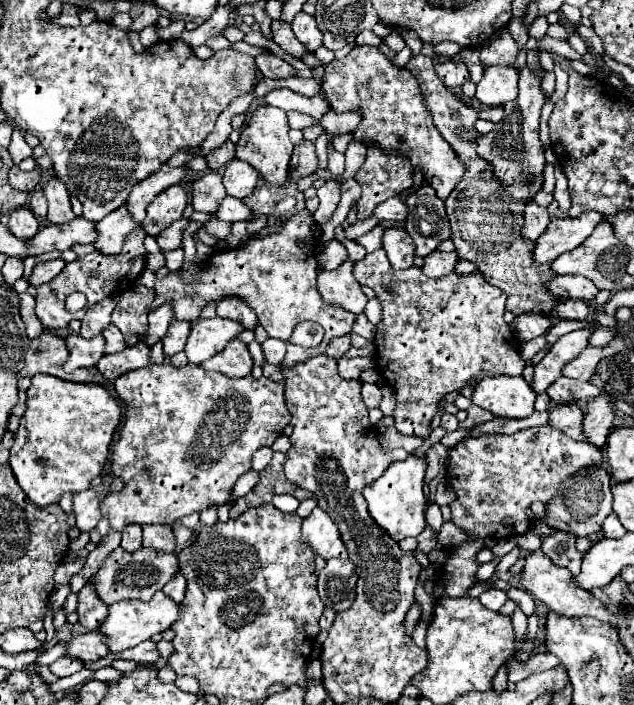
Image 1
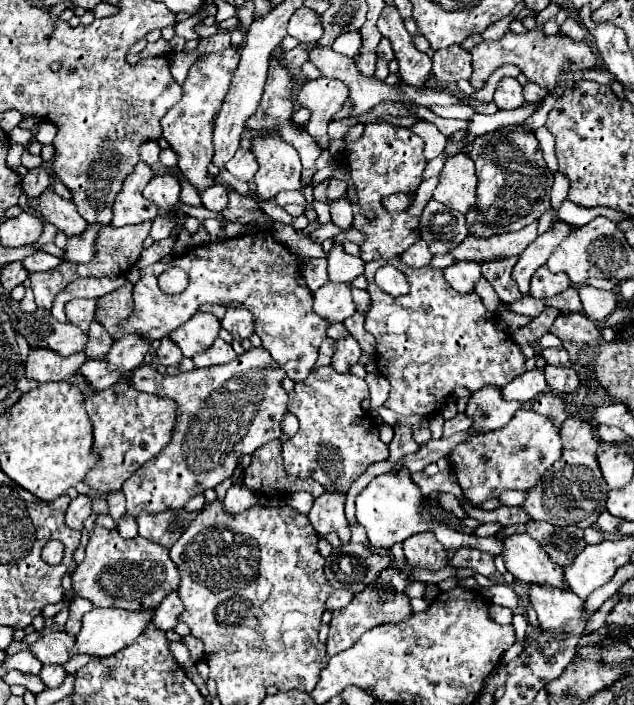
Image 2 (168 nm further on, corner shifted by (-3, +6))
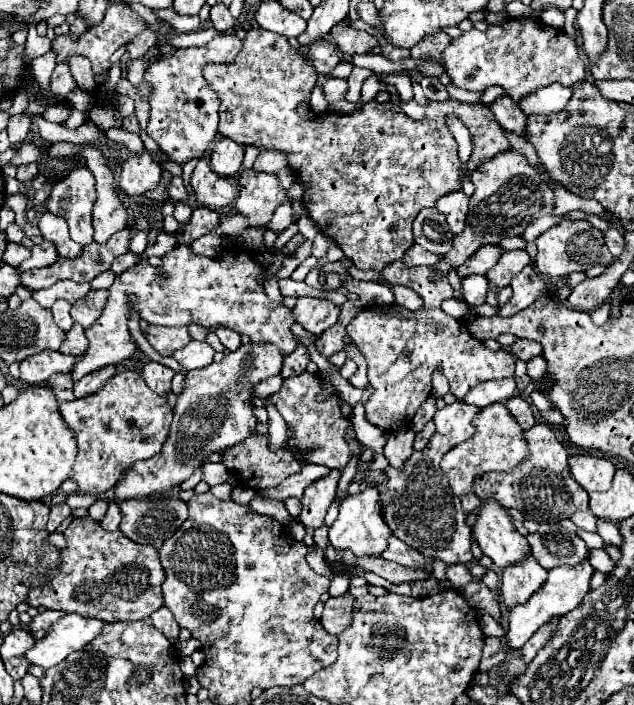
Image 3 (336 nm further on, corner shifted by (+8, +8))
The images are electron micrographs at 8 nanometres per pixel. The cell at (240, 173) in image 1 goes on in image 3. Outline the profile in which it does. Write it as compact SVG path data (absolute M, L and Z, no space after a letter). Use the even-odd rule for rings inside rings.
M227 137L217 139L211 149L213 171L221 177L235 177L243 163L243 147Z

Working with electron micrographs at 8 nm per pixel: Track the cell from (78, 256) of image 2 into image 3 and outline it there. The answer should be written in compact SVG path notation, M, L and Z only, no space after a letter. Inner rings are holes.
M43 241L41 245L35 245L31 249L31 253L33 255L25 263L21 263L19 271L29 271L29 269L35 269L35 267L49 267L49 265L57 263L57 259L59 259L57 247L49 241Z

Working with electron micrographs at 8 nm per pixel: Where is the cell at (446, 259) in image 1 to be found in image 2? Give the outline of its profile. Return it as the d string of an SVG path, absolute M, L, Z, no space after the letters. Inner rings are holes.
M456 261L454 265L444 269L446 281L452 285L452 289L460 293L472 293L478 279L480 279L480 265L478 263L466 263L466 261Z

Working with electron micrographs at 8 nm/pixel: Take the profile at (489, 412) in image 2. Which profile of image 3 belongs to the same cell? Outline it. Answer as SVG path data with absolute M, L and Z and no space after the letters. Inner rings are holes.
M463 401L445 405L433 417L437 431L429 439L427 447L415 451L405 461L403 471L387 467L387 475L389 475L387 483L375 483L381 491L381 507L385 507L385 521L389 523L393 535L405 541L409 547L425 551L425 555L435 555L437 559L449 565L473 561L471 527L465 525L465 513L461 509L461 501L449 491L449 483L439 467L439 461L449 449L475 435L473 419L479 413L481 413L479 407L471 407Z

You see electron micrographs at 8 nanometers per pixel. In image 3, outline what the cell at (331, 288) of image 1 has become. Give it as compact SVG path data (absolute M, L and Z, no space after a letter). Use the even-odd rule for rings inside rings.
M299 297L293 309L293 315L295 315L295 321L303 325L307 331L321 335L325 329L337 323L339 307L329 299Z

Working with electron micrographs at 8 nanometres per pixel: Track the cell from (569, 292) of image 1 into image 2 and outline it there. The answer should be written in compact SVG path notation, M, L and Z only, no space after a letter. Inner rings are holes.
M542 265L530 281L530 297L536 299L548 299L558 293L562 293L566 287L570 287L570 279L564 273L550 273L546 265Z

